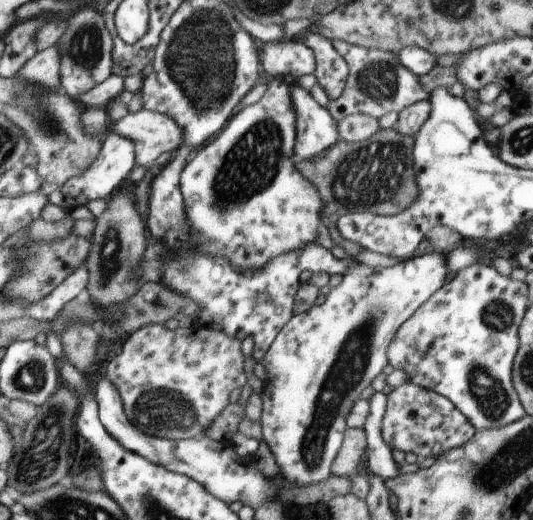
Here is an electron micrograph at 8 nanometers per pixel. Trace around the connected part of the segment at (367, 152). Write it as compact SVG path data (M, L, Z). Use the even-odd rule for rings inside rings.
M394 127L379 129L375 134L357 143L338 140L323 154L309 160L297 158L295 168L299 174L315 186L323 200L321 218L336 245L343 247L347 255L363 252L360 244L347 241L336 226L339 217L350 212L366 212L393 216L407 210L419 196L415 182L413 160L413 136L403 136Z

